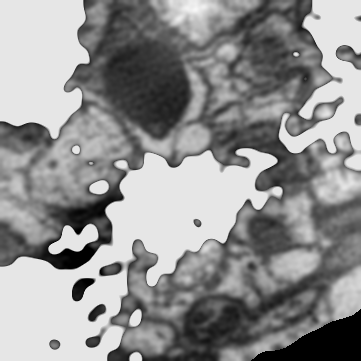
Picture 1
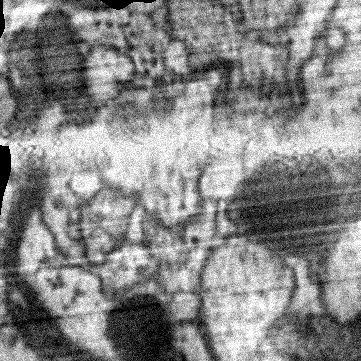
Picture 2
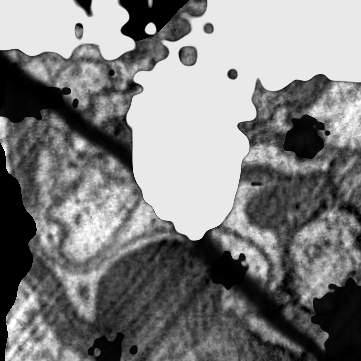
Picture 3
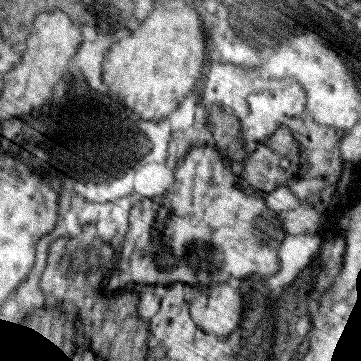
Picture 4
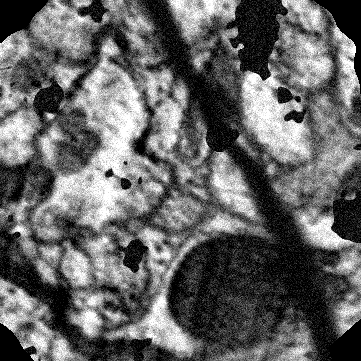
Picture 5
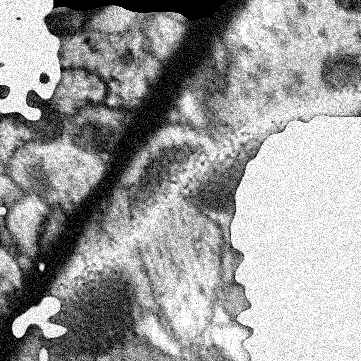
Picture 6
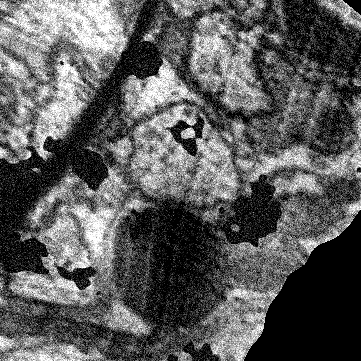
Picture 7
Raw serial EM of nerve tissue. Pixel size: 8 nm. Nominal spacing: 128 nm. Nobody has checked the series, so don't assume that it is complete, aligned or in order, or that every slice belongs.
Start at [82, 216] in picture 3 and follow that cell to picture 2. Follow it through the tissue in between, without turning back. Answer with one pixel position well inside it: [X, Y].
[113, 209]

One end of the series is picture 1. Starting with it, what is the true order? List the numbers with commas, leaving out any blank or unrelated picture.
1, 4, 2, 6, 5, 3, 7

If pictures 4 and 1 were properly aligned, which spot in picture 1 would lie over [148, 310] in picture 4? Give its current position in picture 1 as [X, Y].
[325, 110]

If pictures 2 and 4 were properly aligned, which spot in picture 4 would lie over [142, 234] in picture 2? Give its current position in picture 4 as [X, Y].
[242, 146]

